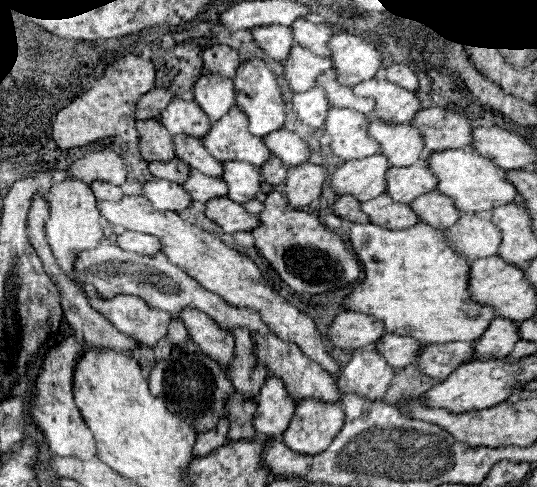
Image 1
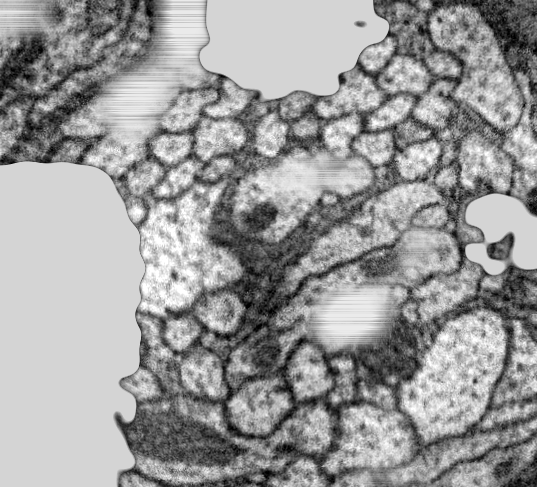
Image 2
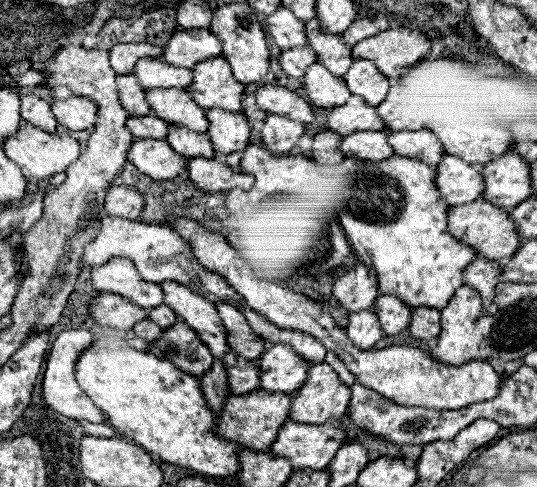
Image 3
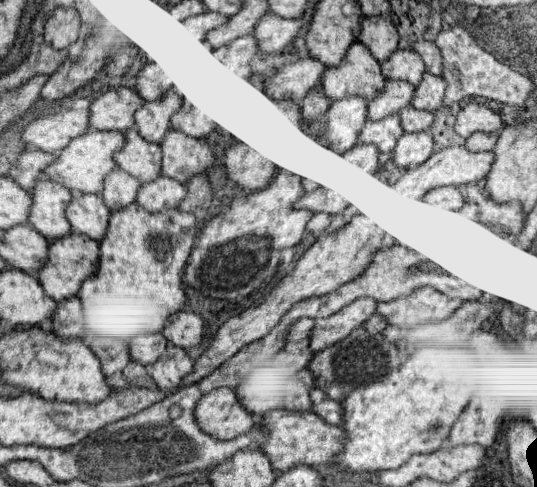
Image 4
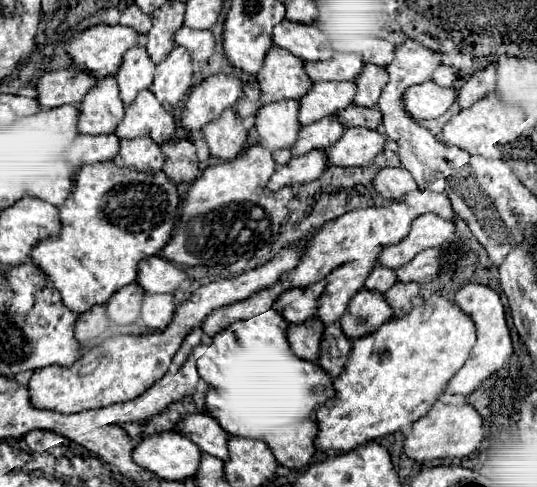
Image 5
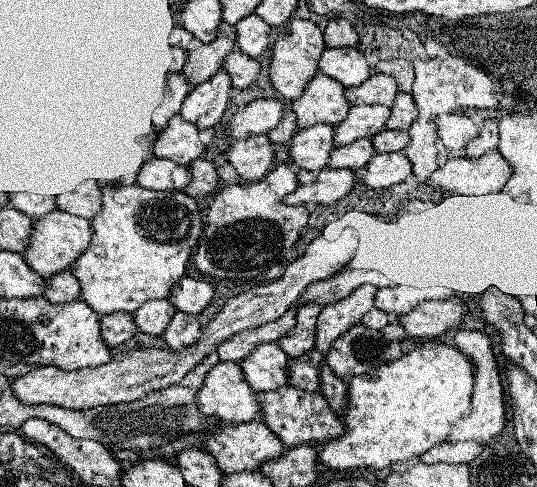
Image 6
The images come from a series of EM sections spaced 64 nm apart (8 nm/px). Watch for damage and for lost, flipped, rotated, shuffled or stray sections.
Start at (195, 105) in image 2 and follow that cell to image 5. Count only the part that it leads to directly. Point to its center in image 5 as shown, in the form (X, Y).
(137, 73)

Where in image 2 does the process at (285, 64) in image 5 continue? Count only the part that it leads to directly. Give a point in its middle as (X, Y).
(357, 93)

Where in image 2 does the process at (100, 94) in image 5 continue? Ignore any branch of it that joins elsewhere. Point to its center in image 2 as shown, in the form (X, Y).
(170, 149)

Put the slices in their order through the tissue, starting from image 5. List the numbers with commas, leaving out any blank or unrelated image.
5, 3, 6, 4, 1, 2

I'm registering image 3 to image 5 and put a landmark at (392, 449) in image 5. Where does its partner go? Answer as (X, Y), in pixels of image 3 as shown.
(176, 479)

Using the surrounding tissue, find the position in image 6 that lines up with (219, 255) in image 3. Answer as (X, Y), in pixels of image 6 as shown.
(313, 262)

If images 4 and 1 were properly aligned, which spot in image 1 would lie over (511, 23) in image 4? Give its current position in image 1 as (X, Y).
(76, 58)

